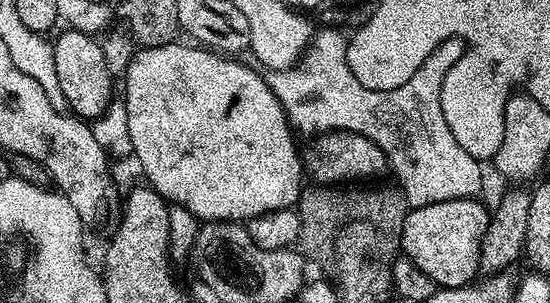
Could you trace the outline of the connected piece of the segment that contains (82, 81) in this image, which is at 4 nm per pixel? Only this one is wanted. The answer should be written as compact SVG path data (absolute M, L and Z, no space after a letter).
M70 29L64 33L53 42L55 76L59 76L59 88L65 97L64 105L82 120L94 120L113 102L115 74L107 68L104 48L94 35Z

